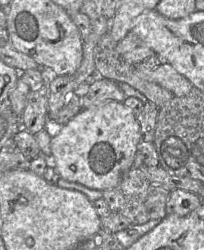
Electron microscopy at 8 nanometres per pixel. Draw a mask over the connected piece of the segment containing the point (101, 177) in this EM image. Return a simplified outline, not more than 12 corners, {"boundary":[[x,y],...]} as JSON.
{"boundary":[[111,100],[51,138],[61,178],[103,191],[132,168],[137,116]]}

